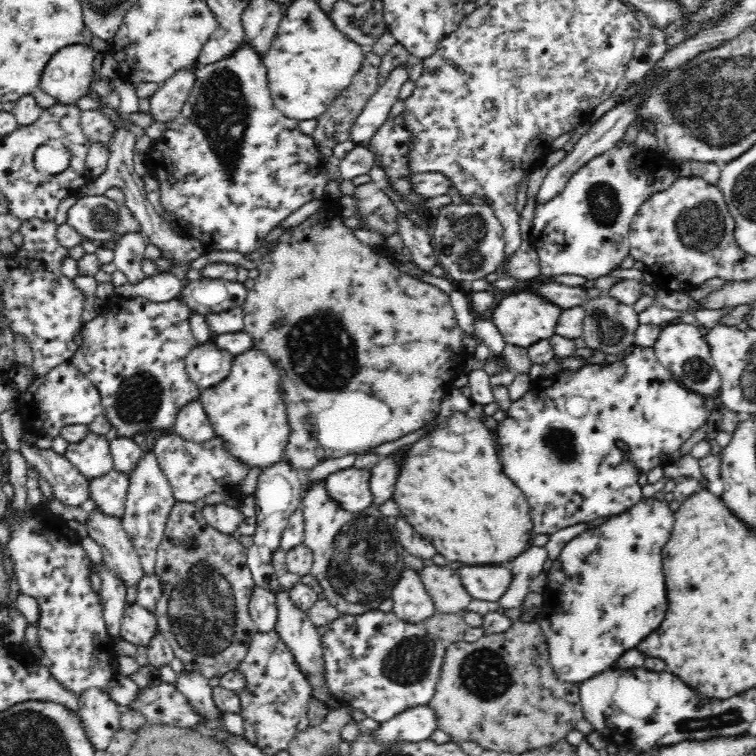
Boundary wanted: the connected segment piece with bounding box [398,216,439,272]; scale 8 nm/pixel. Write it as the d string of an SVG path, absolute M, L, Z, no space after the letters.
M398 217L399 234L402 236L407 259L415 263L416 268L424 272L432 272L439 262L431 245L431 237L422 228L415 228L410 221Z

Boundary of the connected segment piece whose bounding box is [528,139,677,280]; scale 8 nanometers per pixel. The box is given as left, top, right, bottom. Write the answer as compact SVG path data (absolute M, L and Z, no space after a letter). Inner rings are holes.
M623 139L614 148L592 158L580 170L572 173L568 184L556 198L546 204L537 204L535 208L534 226L530 230L528 241L536 249L542 277L574 274L586 280L596 280L618 270L629 256L632 218L648 198L668 190L674 184L677 179L675 172L658 150L645 151L637 148L635 142Z

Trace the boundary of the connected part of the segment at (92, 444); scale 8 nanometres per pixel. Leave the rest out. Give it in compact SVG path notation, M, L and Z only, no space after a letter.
M90 432L80 442L68 443L61 455L89 481L113 469L109 441L104 435Z

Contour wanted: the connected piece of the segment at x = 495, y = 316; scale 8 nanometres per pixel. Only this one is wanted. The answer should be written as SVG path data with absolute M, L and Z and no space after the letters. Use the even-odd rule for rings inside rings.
M519 291L499 297L497 304L492 308L490 320L500 332L505 344L512 344L518 348L530 348L532 344L544 339L550 339L555 334L556 324L561 315L562 308L532 294Z

